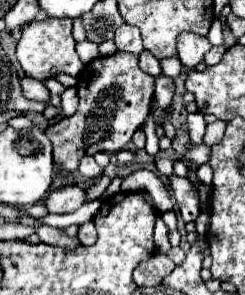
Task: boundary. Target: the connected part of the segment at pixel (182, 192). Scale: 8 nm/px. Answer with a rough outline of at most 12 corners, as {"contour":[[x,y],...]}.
{"contour":[[170,176],[184,222],[200,214],[198,190],[188,178]]}

